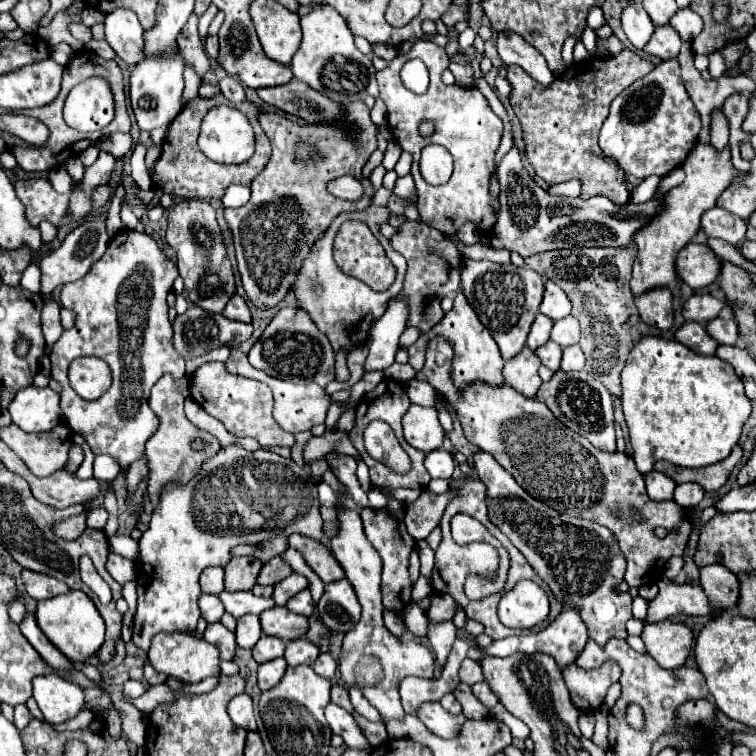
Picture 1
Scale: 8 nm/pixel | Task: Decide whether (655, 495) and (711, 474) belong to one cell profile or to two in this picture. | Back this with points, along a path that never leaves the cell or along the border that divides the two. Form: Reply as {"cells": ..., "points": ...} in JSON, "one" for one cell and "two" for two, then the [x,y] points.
{"cells":"two","points":[[653,470],[662,472],[664,475],[666,475],[666,477],[673,479],[677,484]]}

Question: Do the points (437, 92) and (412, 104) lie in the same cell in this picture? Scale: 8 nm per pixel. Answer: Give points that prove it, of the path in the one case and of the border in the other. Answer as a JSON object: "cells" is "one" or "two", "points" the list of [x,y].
{"cells":"one","points":[[424,100]]}

